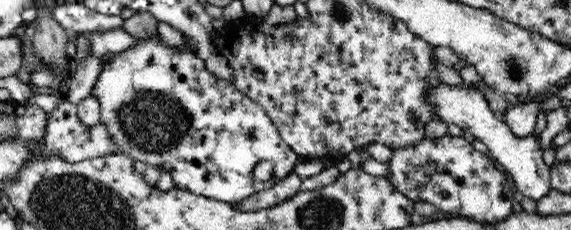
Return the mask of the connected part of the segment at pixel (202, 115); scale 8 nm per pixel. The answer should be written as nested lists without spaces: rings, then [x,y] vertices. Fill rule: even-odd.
[[[158,32],[153,37],[134,38],[133,43],[127,49],[121,49],[119,53],[107,56],[107,59],[101,62],[101,71],[96,77],[96,81],[89,92],[89,98],[97,102],[99,108],[99,123],[105,130],[105,136],[109,142],[115,146],[115,153],[119,153],[126,158],[139,163],[145,163],[149,167],[165,169],[171,173],[173,179],[173,188],[189,192],[193,195],[203,196],[204,198],[220,201],[223,203],[233,204],[245,199],[254,193],[272,188],[276,183],[285,179],[290,173],[294,172],[295,164],[298,162],[300,155],[291,149],[283,141],[279,128],[273,123],[270,115],[248,95],[235,88],[235,85],[226,83],[223,79],[218,79],[213,73],[206,68],[206,61],[199,57],[197,50],[183,43],[183,45],[169,45],[168,41]],[[260,161],[271,161],[274,165],[274,173],[268,181],[257,181],[253,178],[253,169]]]

